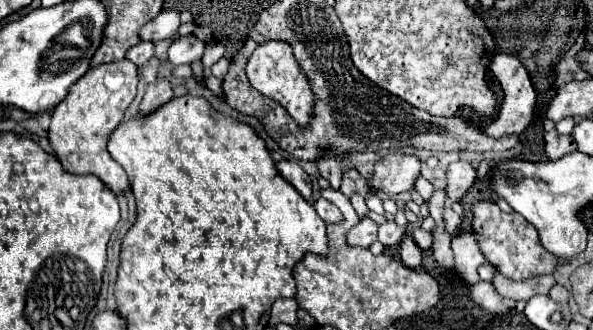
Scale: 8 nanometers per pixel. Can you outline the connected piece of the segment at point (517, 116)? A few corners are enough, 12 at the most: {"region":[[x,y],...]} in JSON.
{"region":[[515,55],[493,57],[489,69],[505,99],[487,137],[521,133],[537,93]]}

